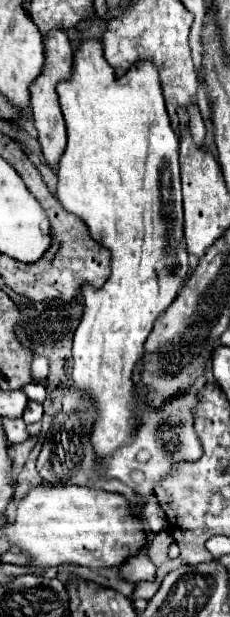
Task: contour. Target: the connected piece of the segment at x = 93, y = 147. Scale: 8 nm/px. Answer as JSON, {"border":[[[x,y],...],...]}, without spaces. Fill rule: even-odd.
{"border":[[[84,39],[78,45],[74,51],[70,79],[60,81],[56,91],[60,95],[60,107],[68,129],[68,145],[58,163],[58,201],[88,225],[94,241],[112,253],[112,275],[104,287],[82,287],[84,317],[76,329],[72,345],[72,387],[86,391],[96,401],[98,421],[92,431],[92,445],[100,457],[106,457],[102,459],[106,475],[120,479],[134,487],[142,497],[148,497],[154,493],[154,483],[160,481],[176,461],[196,461],[202,455],[202,447],[192,425],[194,403],[198,401],[196,393],[180,395],[166,403],[162,411],[150,413],[144,407],[144,413],[136,415],[140,401],[134,395],[132,385],[132,369],[142,359],[144,341],[152,331],[156,317],[176,299],[188,277],[188,253],[182,243],[184,219],[179,139],[166,113],[156,65],[152,61],[138,61],[122,77],[116,77],[114,69],[104,59],[102,41],[98,39]]]}

